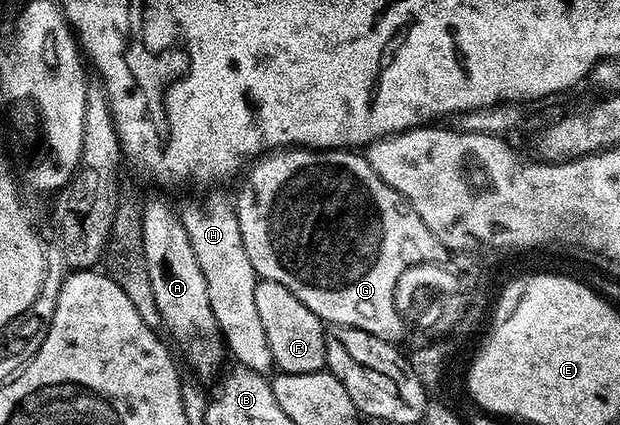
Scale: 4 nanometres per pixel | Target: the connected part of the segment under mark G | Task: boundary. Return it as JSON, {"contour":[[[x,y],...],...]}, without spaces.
{"contour":[[[274,149],[256,158],[244,170],[241,179],[241,190],[235,196],[235,208],[239,231],[243,235],[243,247],[247,247],[247,259],[251,259],[251,267],[255,267],[258,278],[283,283],[287,291],[291,291],[304,305],[311,307],[311,311],[315,311],[315,315],[330,326],[359,328],[384,341],[396,342],[401,331],[401,321],[397,321],[397,313],[393,313],[393,256],[401,254],[401,245],[425,245],[425,257],[430,267],[443,264],[447,256],[445,245],[439,243],[439,239],[435,239],[431,231],[427,231],[427,223],[423,223],[423,219],[415,215],[415,211],[401,198],[399,191],[387,187],[387,183],[383,183],[383,179],[375,175],[371,163],[360,152],[347,149]]]}

